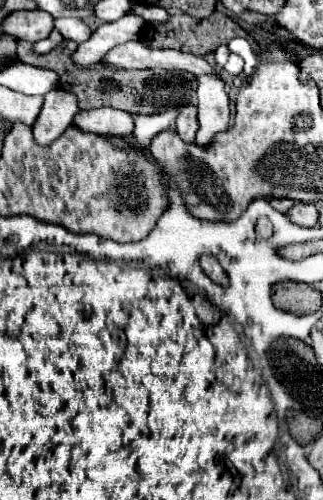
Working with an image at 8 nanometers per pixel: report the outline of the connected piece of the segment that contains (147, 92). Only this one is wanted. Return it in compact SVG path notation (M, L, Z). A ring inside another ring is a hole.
M19 40L17 42L17 58L25 64L47 68L59 74L59 88L73 92L77 96L79 108L119 108L129 114L159 114L171 108L181 108L185 102L191 100L191 92L197 88L195 76L183 70L109 70L103 64L95 64L89 70L79 68L71 56L73 56L75 42L67 42L65 48L53 48L47 54L37 54L33 50L31 42ZM155 76L155 80L153 80Z

